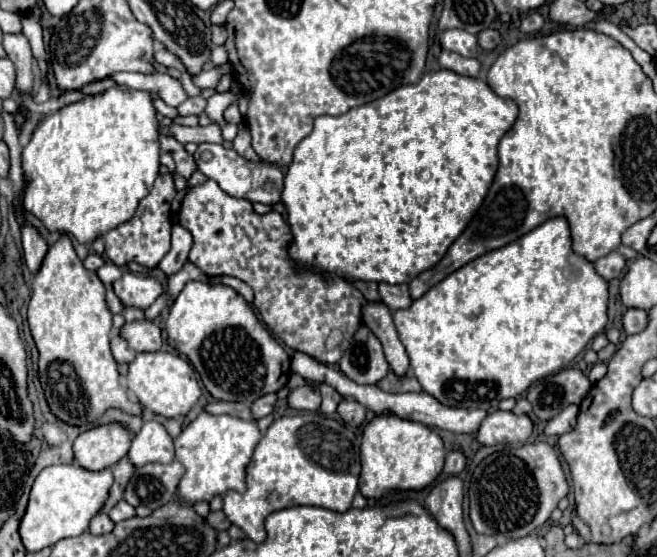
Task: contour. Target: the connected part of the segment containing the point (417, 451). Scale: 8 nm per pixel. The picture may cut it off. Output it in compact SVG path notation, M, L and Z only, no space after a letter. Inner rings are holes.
M393 415L373 417L363 429L359 493L365 499L381 499L391 491L421 491L443 471L445 449L441 437L429 427Z

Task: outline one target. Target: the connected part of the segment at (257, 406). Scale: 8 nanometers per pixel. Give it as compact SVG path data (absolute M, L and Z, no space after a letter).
M271 393L271 395L267 395L267 397L259 397L259 401L255 401L253 407L251 407L253 419L257 421L257 419L269 415L269 413L273 411L273 407L275 407L275 401L277 401L277 395L275 395L275 393Z

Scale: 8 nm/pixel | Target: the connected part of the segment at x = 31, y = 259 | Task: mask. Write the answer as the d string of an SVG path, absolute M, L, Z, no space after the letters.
M23 225L21 231L23 231L23 257L25 257L29 271L35 275L39 271L49 247L37 229Z

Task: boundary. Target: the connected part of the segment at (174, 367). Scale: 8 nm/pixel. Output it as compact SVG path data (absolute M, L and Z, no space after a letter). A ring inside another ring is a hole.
M163 351L139 353L129 363L129 371L125 379L127 379L129 391L139 399L141 405L147 411L163 417L185 417L201 395L195 371L189 365L189 361L173 353L163 353Z

